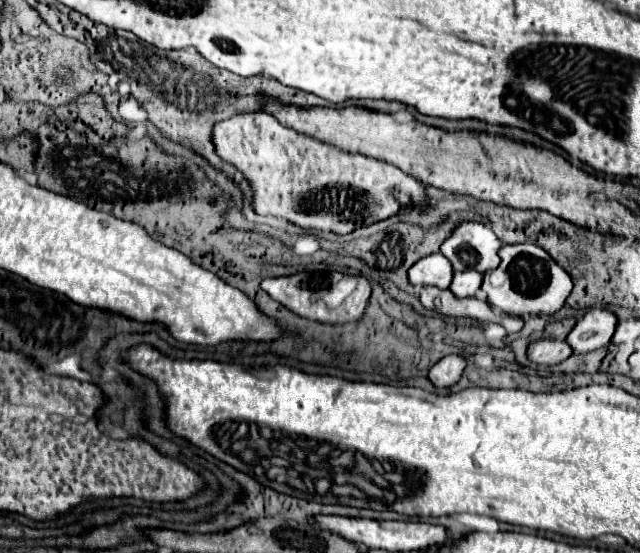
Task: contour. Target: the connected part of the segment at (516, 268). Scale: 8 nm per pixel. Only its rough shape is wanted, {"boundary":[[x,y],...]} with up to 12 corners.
{"boundary":[[504,245],[482,289],[508,315],[554,315],[572,279],[542,247]]}

